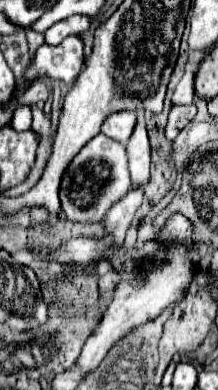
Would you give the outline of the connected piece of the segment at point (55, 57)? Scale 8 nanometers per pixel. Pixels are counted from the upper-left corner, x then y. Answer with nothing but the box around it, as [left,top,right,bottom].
[26,36,84,84]

